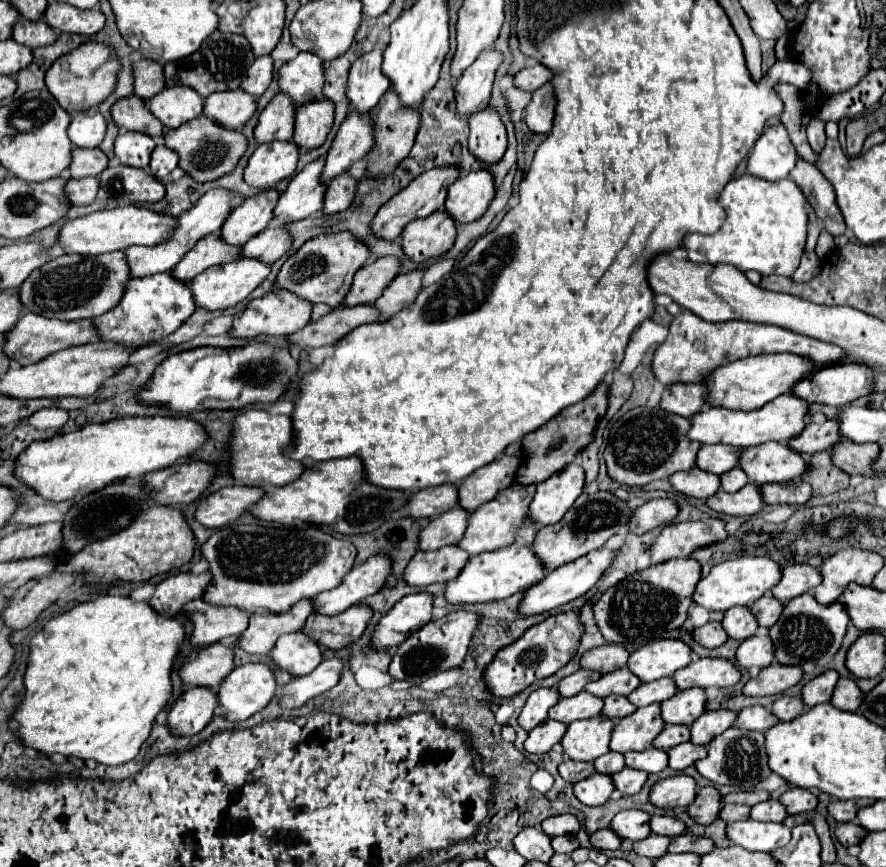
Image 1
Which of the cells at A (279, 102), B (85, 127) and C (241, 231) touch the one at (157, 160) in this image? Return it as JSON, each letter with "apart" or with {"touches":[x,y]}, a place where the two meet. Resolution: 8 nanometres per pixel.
{"A":"apart","B":"apart","C":"apart"}

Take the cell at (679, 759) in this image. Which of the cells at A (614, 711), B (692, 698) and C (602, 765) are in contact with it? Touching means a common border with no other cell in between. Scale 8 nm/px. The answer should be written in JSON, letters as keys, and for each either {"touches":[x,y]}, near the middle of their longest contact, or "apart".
{"A":"apart","B":"apart","C":"apart"}

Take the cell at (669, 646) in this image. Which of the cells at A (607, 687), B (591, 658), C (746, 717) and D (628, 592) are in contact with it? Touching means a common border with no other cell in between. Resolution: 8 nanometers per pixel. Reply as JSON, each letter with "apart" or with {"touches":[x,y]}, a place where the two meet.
{"A":{"touches":[633,674]},"B":{"touches":[627,658]},"C":"apart","D":{"touches":[645,643]}}

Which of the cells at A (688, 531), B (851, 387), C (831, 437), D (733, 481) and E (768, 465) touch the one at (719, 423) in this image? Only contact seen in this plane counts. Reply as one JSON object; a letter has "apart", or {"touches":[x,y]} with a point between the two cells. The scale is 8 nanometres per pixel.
{"A":"apart","B":{"touches":[799,397]},"C":{"touches":[799,433]},"D":"apart","E":{"touches":[765,442]}}

